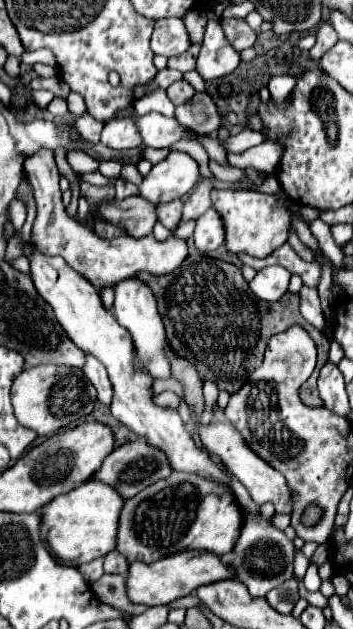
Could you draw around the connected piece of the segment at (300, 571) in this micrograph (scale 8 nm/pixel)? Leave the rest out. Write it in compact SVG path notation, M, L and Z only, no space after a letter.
M296 549L296 555L294 555L294 573L296 573L300 579L304 577L304 573L306 573L306 569L308 569L308 565L310 565L310 561L304 557L304 553Z

